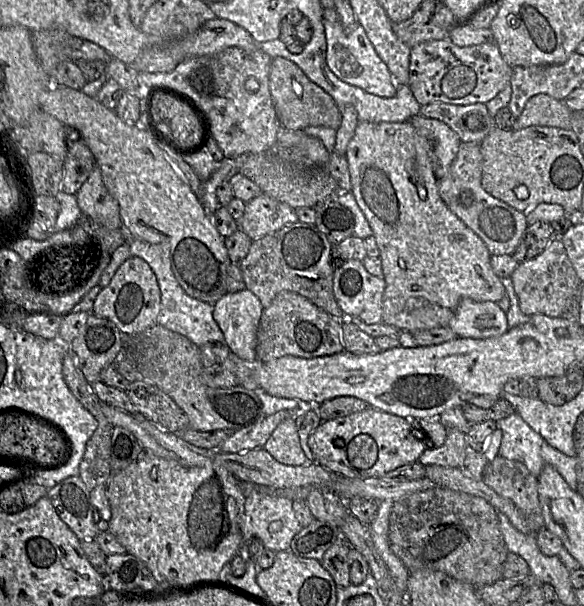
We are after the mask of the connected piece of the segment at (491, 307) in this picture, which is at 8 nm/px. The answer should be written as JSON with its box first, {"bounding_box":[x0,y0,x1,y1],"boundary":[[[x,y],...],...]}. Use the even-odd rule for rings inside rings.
{"bounding_box":[448,298,509,338],"boundary":[[[469,298],[460,301],[448,327],[458,337],[490,338],[509,330],[507,315],[497,302],[478,302]]]}

